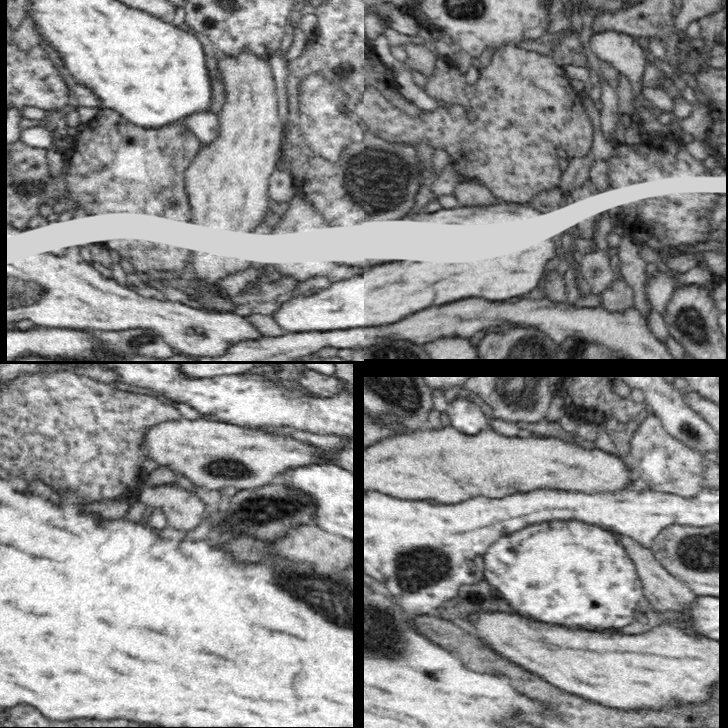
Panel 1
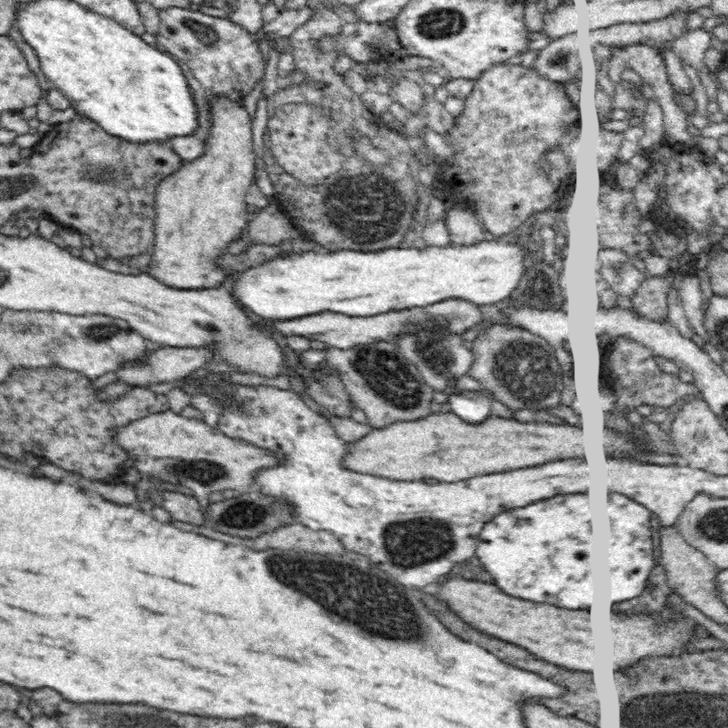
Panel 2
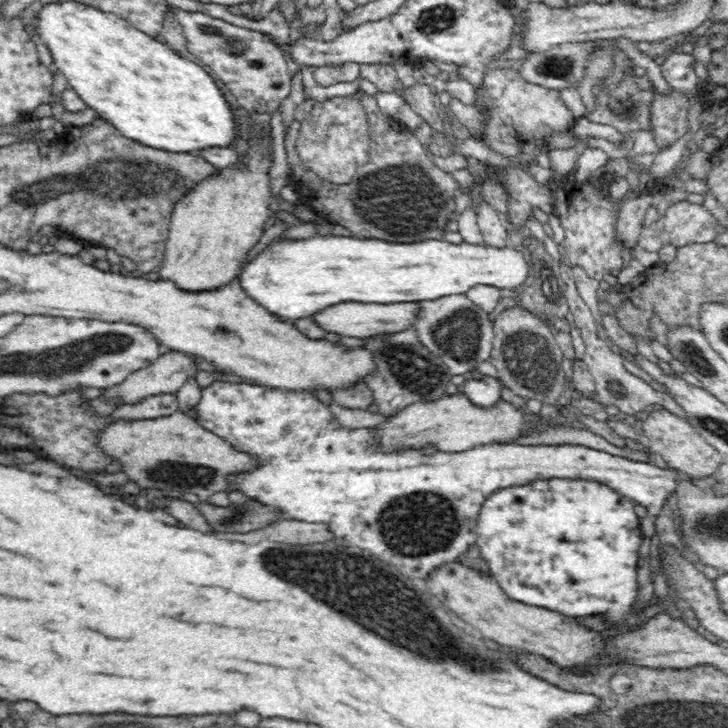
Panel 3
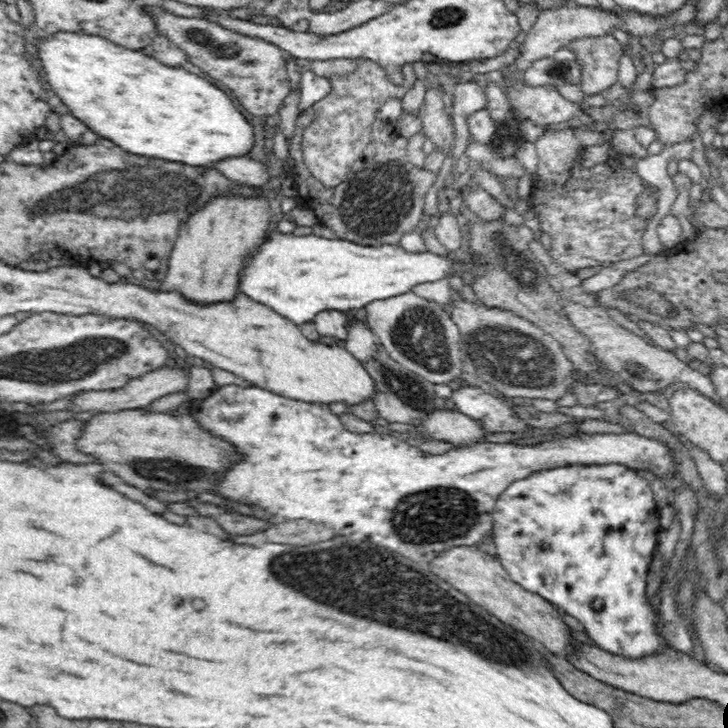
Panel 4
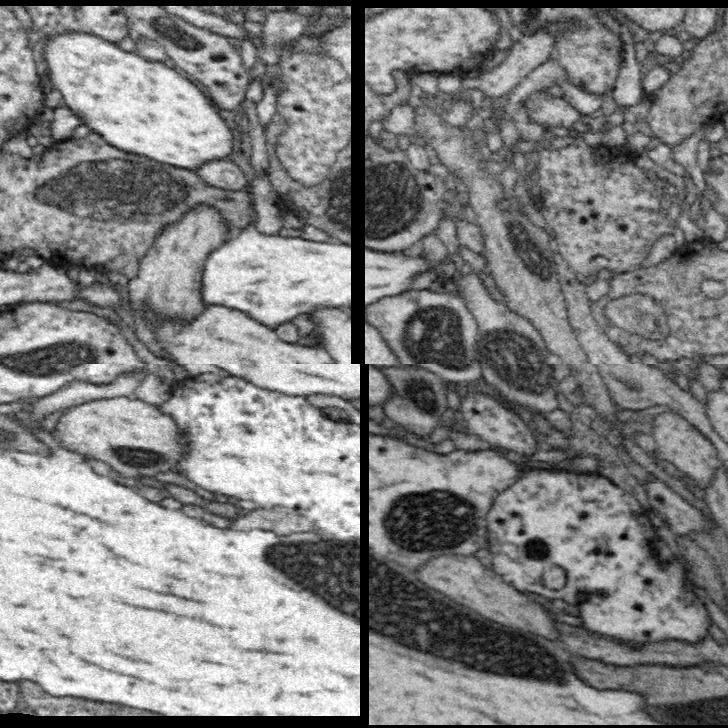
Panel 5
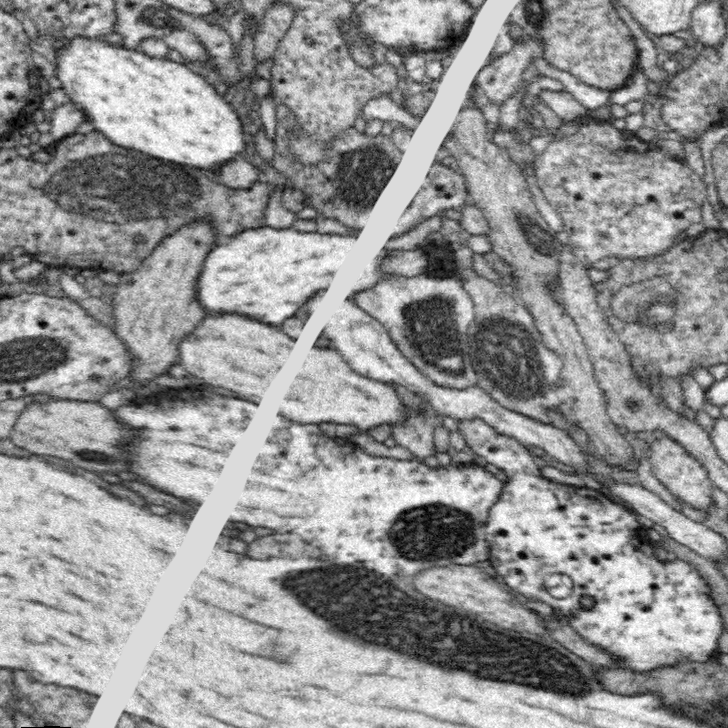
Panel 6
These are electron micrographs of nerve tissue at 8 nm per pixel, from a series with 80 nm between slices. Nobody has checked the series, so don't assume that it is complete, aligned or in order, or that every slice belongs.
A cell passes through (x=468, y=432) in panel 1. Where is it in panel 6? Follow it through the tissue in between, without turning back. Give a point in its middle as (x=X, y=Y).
(x=651, y=613)

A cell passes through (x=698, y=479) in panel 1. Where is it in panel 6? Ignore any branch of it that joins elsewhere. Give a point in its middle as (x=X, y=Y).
(x=684, y=476)

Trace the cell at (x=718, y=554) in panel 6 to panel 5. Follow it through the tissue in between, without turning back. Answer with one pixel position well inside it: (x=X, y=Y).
(x=683, y=518)

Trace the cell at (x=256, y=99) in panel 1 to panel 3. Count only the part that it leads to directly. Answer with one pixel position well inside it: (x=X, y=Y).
(x=219, y=220)

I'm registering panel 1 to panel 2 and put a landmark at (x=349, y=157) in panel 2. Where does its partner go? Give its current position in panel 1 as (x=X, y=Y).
(x=364, y=126)

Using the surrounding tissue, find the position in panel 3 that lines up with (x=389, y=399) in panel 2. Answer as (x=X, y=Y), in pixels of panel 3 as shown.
(x=409, y=380)

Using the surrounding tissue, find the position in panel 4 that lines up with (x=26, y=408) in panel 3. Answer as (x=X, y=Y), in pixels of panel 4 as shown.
(x=21, y=408)

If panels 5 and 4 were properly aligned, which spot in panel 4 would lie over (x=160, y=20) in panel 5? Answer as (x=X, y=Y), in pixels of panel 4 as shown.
(x=182, y=27)

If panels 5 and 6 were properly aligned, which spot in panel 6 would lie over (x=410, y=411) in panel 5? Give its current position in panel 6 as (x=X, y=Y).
(x=408, y=423)

